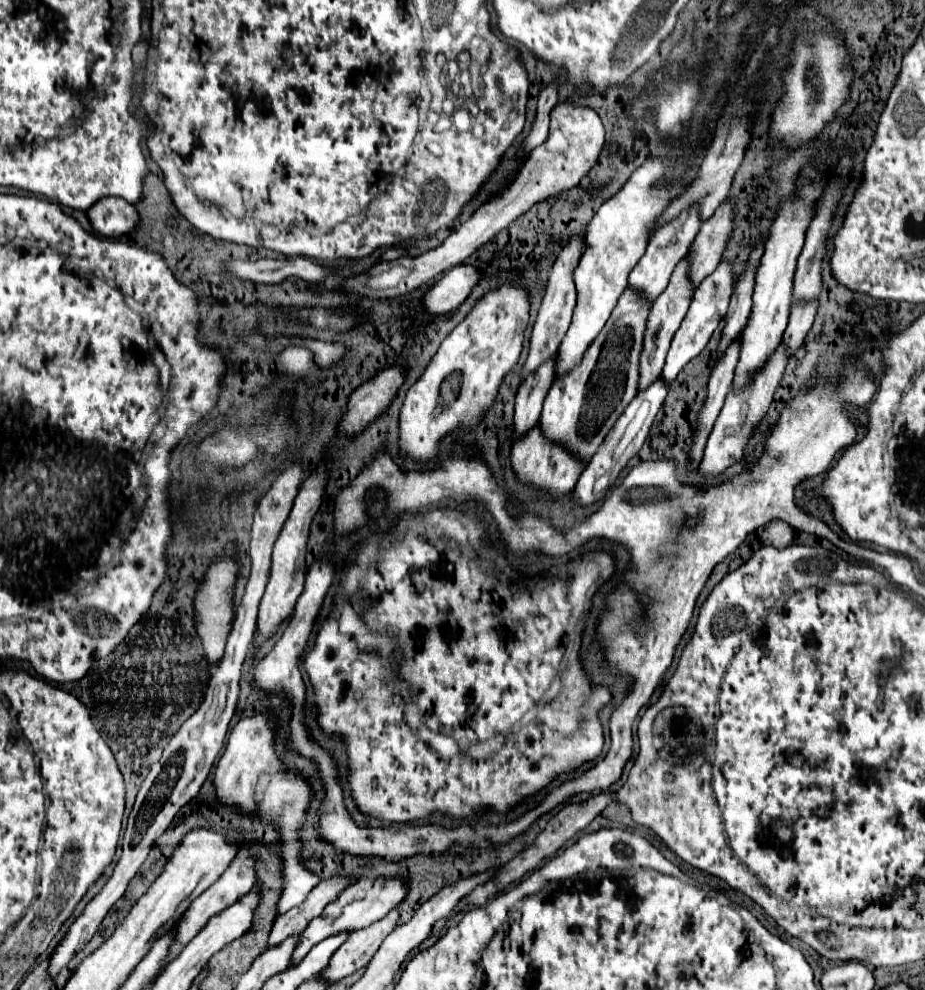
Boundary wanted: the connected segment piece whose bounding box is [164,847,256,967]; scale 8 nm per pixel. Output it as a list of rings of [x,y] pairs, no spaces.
[[[242,847],[236,855],[236,859],[228,865],[228,869],[220,875],[220,879],[204,891],[204,895],[200,895],[196,901],[192,901],[192,905],[188,907],[188,911],[184,913],[184,917],[180,919],[180,925],[176,927],[176,935],[174,935],[174,941],[170,945],[170,951],[168,951],[168,959],[164,961],[164,967],[174,961],[182,949],[204,929],[204,925],[216,915],[216,913],[222,913],[226,907],[234,905],[242,895],[246,895],[252,887],[254,887],[254,881],[256,881],[256,873],[254,873],[254,859],[250,857],[250,851],[246,847]]]

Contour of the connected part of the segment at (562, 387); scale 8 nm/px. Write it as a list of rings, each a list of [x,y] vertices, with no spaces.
[[[626,287],[608,323],[586,349],[582,361],[572,371],[558,377],[544,399],[544,409],[540,415],[542,431],[548,435],[548,439],[564,445],[586,463],[596,453],[606,433],[612,429],[616,417],[620,417],[620,413],[624,411],[624,405],[628,405],[628,401],[632,401],[638,391],[640,353],[644,345],[644,327],[650,311],[650,299],[644,293]]]

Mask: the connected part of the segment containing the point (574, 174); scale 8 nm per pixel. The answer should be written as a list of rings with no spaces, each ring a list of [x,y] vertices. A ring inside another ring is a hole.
[[[558,105],[552,111],[550,121],[550,133],[548,139],[536,147],[514,181],[500,191],[496,197],[492,197],[486,205],[476,209],[470,219],[460,225],[440,247],[422,253],[418,257],[404,257],[388,263],[378,263],[370,269],[370,273],[362,273],[358,277],[352,277],[346,281],[346,291],[354,291],[358,295],[380,299],[380,297],[398,297],[404,295],[424,283],[430,283],[434,277],[446,273],[448,269],[464,263],[474,251],[478,251],[484,243],[488,243],[492,237],[496,237],[502,229],[506,229],[514,219],[524,215],[532,205],[560,195],[562,191],[568,191],[572,187],[580,185],[580,179],[588,175],[588,171],[596,165],[600,151],[604,147],[604,127],[596,111],[592,109],[578,109],[572,105]]]

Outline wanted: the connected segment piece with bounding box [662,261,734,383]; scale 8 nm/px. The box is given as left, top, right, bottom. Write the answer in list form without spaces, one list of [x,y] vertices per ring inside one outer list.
[[[722,261],[718,265],[718,269],[708,275],[694,291],[694,299],[690,303],[690,311],[686,313],[680,329],[676,331],[674,339],[672,339],[672,345],[670,345],[670,351],[668,351],[668,357],[666,357],[666,365],[662,369],[662,375],[666,377],[666,381],[670,383],[672,379],[676,379],[676,375],[682,371],[682,367],[694,359],[708,343],[708,339],[712,337],[712,333],[716,331],[716,327],[720,325],[720,321],[724,319],[726,311],[728,311],[728,301],[730,301],[730,295],[732,295],[732,289],[734,289],[734,277],[732,277],[732,265],[728,265],[726,261]]]

